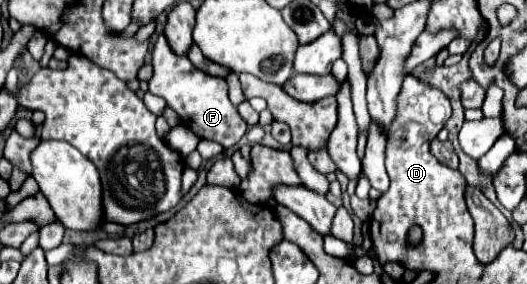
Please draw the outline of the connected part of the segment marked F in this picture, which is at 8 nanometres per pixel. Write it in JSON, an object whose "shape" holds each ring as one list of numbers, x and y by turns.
{"shape":[[164,33,156,37,156,43,152,47,152,65,154,75,148,81,148,91,162,97,168,107,178,113,184,125,194,129,202,139,212,139,222,147,232,147,244,137,248,125,228,99,226,81,222,77,212,77,202,69,196,69,186,55,176,55,168,45]]}

